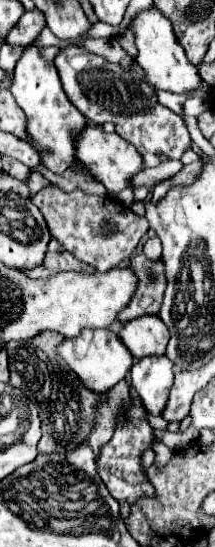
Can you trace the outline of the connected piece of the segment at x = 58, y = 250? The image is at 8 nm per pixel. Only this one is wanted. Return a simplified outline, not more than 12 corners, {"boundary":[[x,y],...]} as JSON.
{"boundary":[[51,239],[41,267],[29,277],[51,277],[59,271],[95,271]]}

